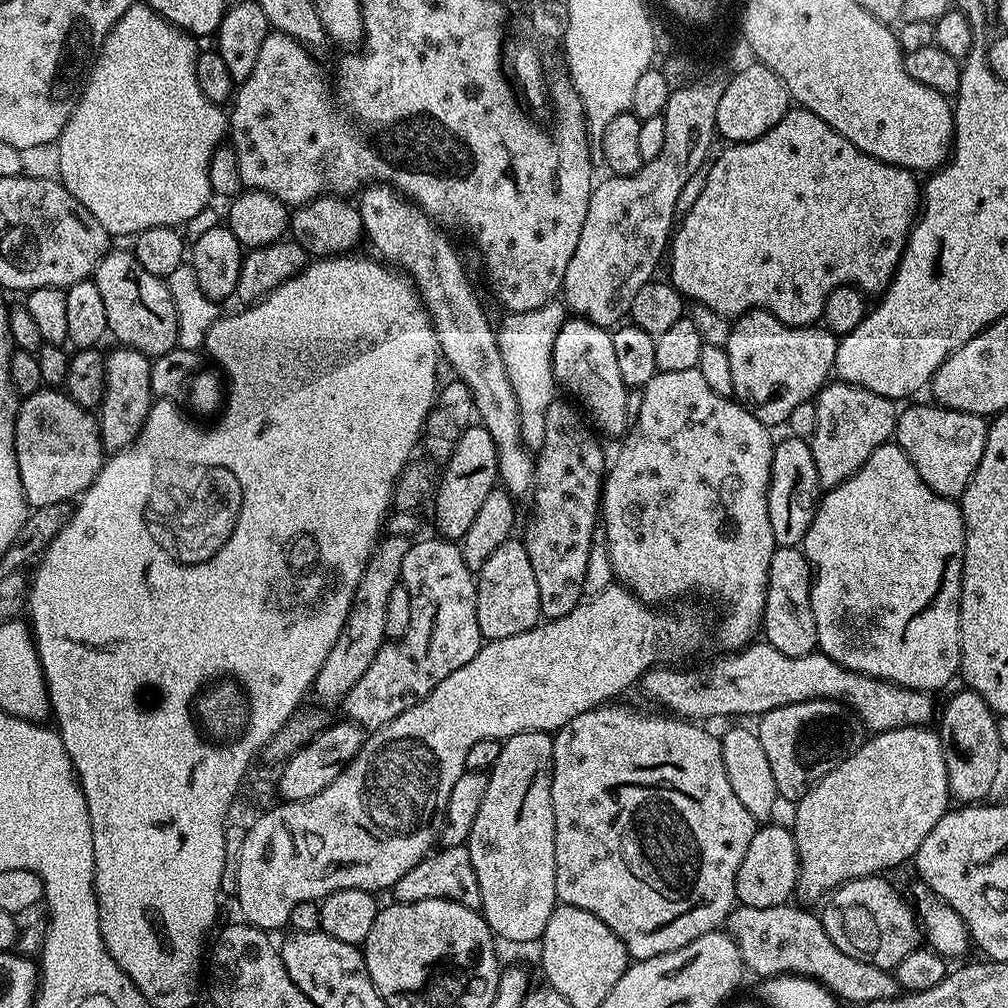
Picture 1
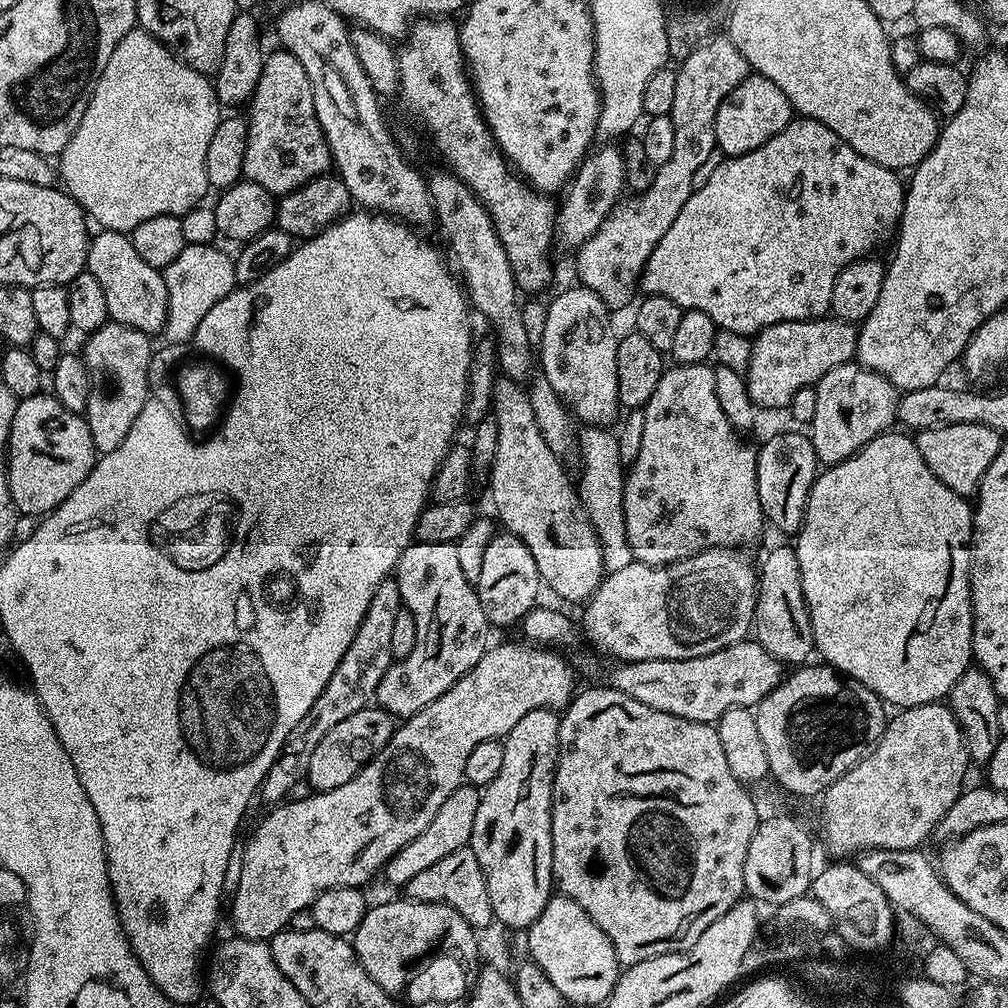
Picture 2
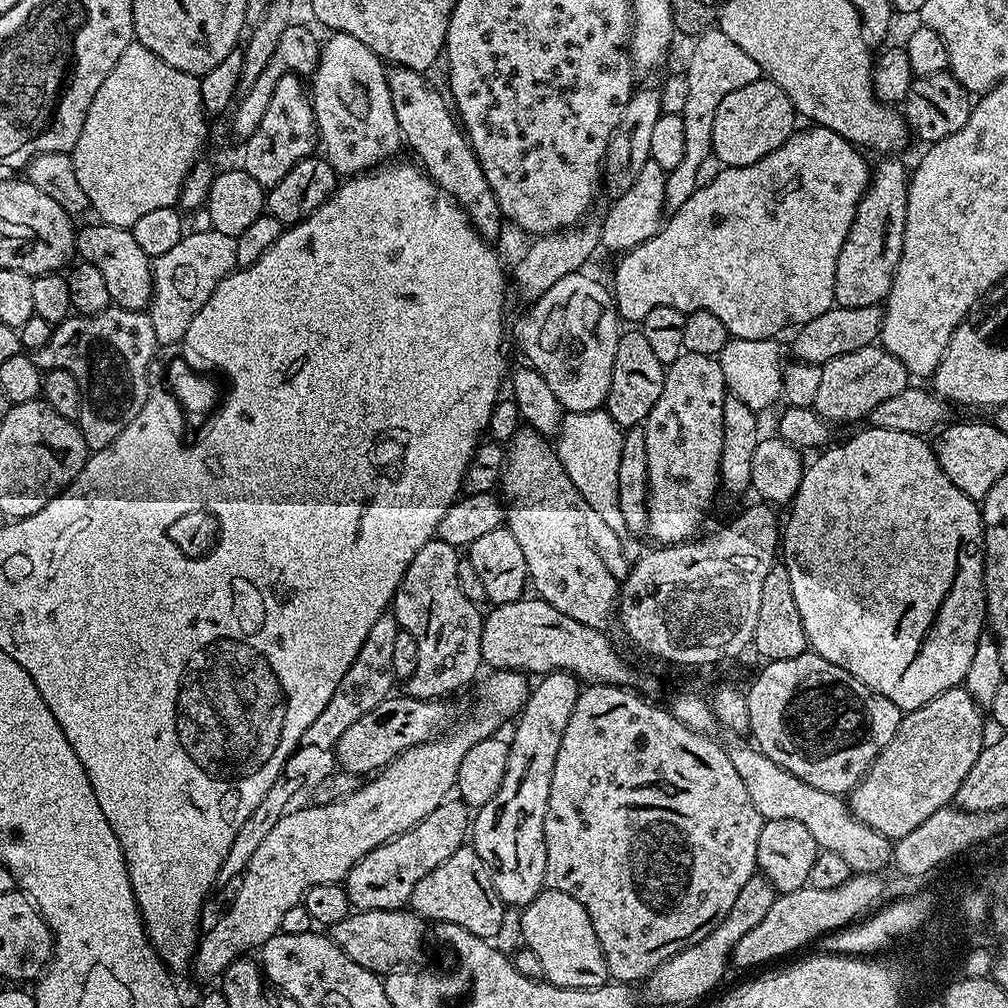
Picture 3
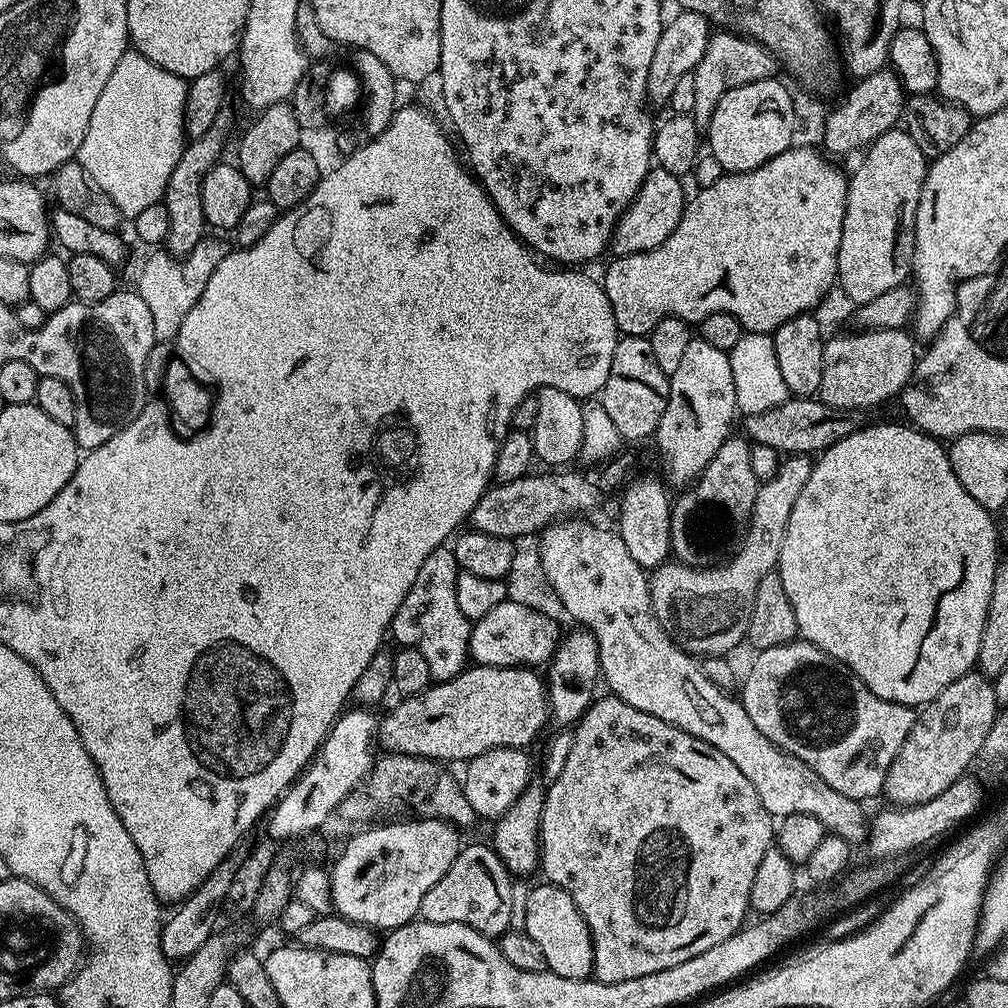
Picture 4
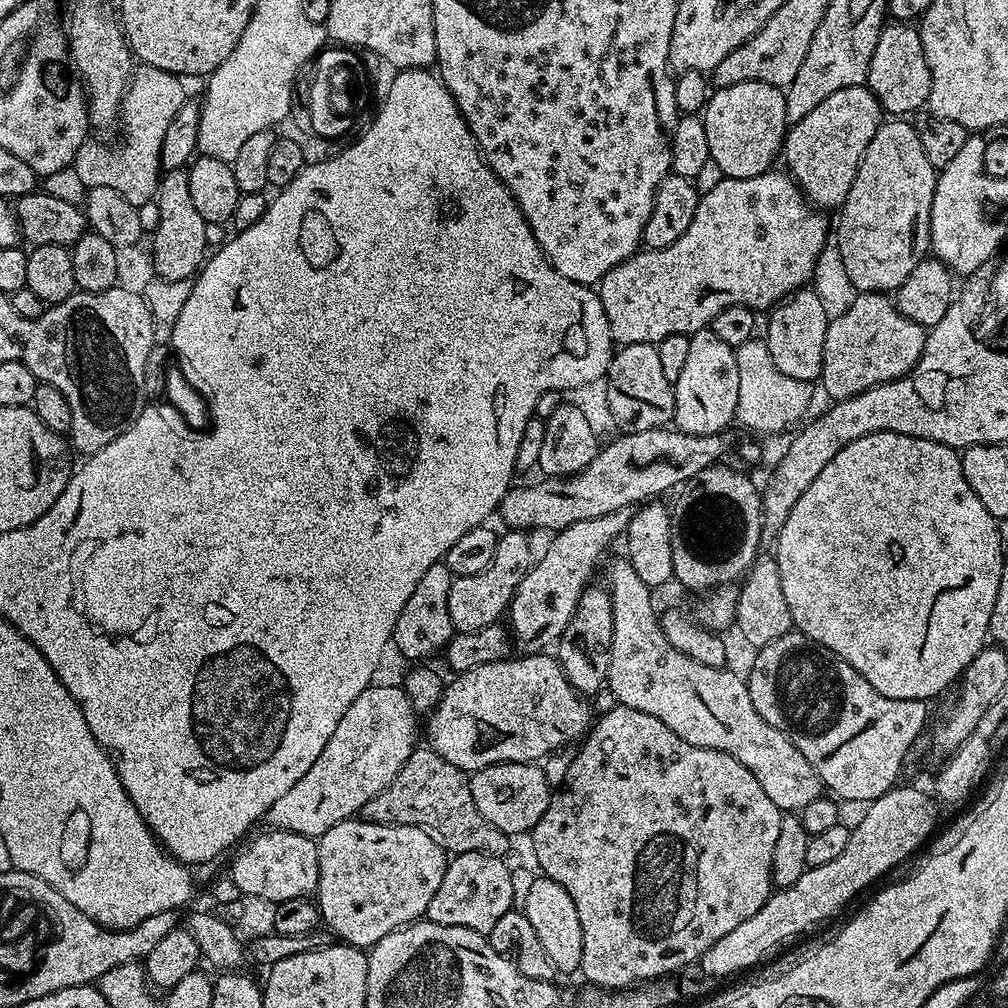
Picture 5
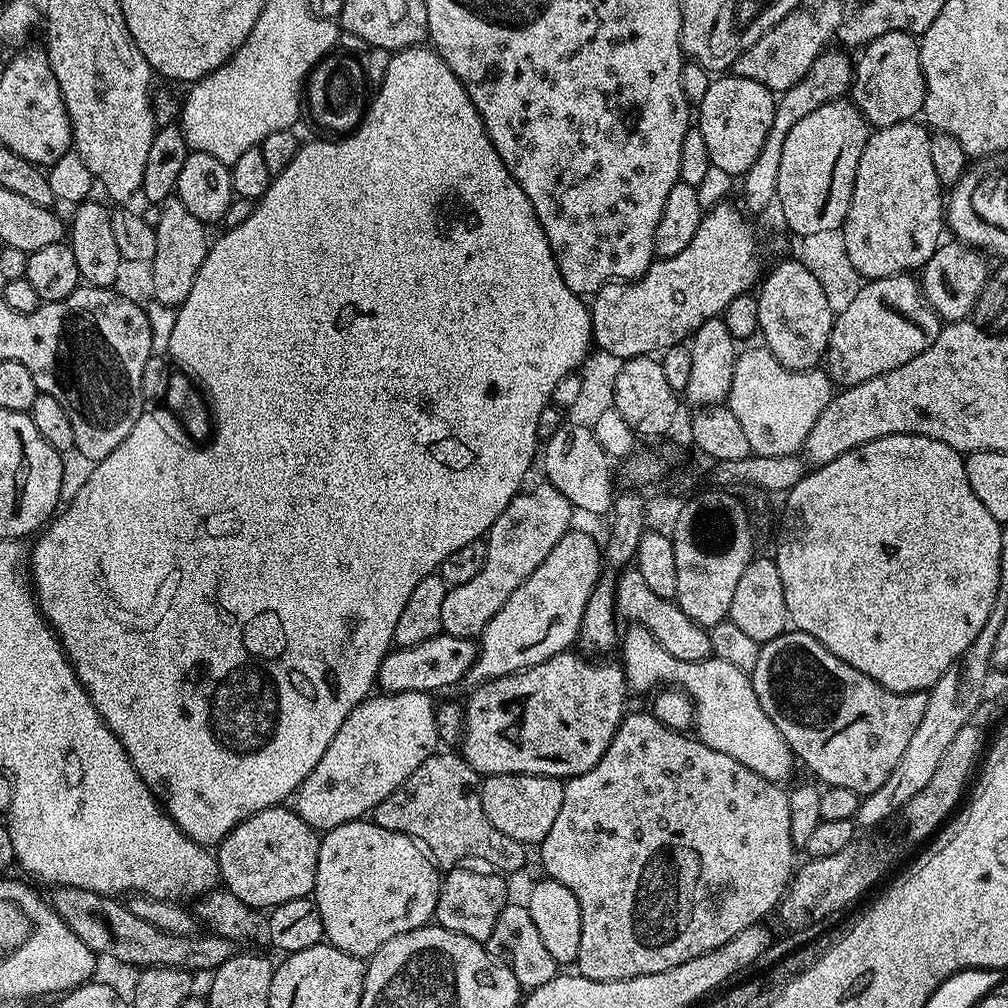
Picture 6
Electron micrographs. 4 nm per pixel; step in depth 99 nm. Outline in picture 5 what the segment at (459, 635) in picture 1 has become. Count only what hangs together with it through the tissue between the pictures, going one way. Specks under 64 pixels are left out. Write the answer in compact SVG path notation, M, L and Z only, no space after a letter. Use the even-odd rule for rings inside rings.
M444 563L430 566L418 586L414 586L414 594L406 598L406 606L402 606L402 614L398 614L398 622L392 631L391 643L412 662L420 662L423 656L432 656L435 652L443 653L453 638L454 629L450 622L450 586L454 577L452 571Z

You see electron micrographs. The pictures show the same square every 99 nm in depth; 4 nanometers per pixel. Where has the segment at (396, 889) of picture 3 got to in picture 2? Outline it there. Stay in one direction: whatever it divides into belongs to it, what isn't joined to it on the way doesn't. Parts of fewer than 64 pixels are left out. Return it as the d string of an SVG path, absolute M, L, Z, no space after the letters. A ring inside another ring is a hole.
M462 783L456 787L454 794L442 802L438 814L434 814L434 819L430 821L430 826L414 838L414 842L406 842L394 858L382 869L382 876L385 876L392 884L407 886L410 878L415 878L421 870L427 870L428 867L434 866L434 862L446 858L446 854L454 854L454 850L462 850L469 847L472 843L472 831L474 830L474 818L478 815L478 806L480 805L481 789L475 784Z

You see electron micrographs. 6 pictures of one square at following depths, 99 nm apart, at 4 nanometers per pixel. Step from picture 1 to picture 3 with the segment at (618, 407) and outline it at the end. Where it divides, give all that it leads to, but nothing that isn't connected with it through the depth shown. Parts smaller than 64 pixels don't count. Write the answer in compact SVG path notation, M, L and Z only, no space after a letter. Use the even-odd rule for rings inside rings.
M578 271L554 282L527 309L528 317L520 324L520 348L528 355L527 363L548 377L550 390L561 402L580 400L579 411L592 414L603 409L608 398L618 313L611 291L584 275Z

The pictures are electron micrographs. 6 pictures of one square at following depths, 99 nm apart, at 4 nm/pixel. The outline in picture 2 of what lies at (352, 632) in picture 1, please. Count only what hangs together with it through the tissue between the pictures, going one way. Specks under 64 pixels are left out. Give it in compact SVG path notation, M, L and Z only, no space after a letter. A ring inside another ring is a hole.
M394 578L383 580L378 590L374 590L370 606L366 606L366 618L362 618L358 634L354 634L354 642L350 642L346 654L342 654L342 662L338 662L334 674L330 674L330 682L326 682L322 694L318 694L318 702L314 702L306 718L302 718L302 722L290 730L290 738L286 738L274 766L270 766L258 793L259 799L264 799L268 806L279 805L291 793L292 787L305 779L310 754L314 754L314 746L322 742L326 730L338 726L342 718L350 718L350 714L358 714L358 710L369 707L378 690L378 682L382 682L386 670L394 663L390 641L401 608L398 582Z

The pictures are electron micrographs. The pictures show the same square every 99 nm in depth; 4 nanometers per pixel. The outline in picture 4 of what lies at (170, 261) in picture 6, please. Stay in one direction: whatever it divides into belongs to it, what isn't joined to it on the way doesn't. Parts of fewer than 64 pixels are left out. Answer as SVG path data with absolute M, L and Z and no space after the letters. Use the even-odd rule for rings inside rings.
M221 118L202 134L202 138L191 141L185 147L184 153L178 158L174 166L174 174L170 174L170 182L166 182L163 203L166 214L170 214L170 226L164 239L167 251L172 256L183 258L194 250L194 246L206 236L206 225L202 214L202 182L206 174L221 159L220 150L224 144L224 130L227 128L227 119Z

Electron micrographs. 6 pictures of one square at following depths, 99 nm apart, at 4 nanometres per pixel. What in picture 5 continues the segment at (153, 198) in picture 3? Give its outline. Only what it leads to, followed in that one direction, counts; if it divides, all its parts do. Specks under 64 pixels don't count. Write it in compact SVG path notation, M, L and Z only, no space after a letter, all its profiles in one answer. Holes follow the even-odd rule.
M140 64L133 71L124 92L124 100L120 103L119 123L124 124L124 141L120 148L111 148L108 144L84 143L74 161L77 178L88 184L89 189L110 188L131 204L139 206L149 203L160 186L162 138L166 138L170 121L174 114L178 114L178 110L182 110L186 99L184 84L185 81L173 72Z

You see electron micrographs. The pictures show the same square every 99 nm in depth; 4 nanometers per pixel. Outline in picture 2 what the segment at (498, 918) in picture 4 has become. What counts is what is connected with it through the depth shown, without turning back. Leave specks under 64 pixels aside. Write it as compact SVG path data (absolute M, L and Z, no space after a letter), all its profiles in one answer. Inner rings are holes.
M469 846L446 854L439 862L434 862L427 870L421 870L415 878L410 878L406 886L407 899L422 903L444 903L453 907L475 930L487 926L494 920L490 906L490 890L486 890L486 878L474 850Z

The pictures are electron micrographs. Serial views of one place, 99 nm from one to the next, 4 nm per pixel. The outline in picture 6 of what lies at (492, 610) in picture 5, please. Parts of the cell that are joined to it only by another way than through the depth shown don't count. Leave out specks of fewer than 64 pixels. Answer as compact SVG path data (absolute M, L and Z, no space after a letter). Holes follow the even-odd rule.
M551 484L541 485L529 492L521 491L498 514L486 537L486 566L478 570L478 575L470 578L470 582L462 582L462 586L448 589L446 602L442 602L442 629L447 635L467 640L479 637L490 618L506 606L510 594L530 578L558 540L573 527L572 503Z

